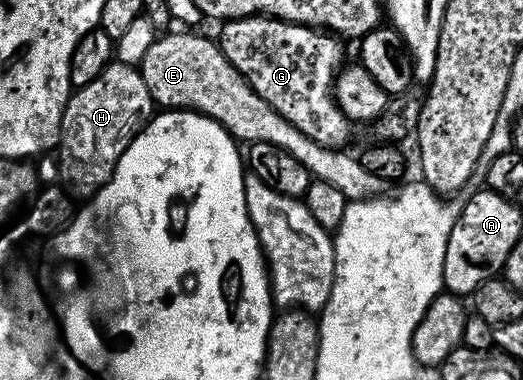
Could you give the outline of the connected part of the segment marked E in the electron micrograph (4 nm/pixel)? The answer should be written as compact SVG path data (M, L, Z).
M169 33L166 37L158 36L150 45L150 49L139 64L143 83L147 83L147 91L153 97L158 106L169 111L196 111L210 117L222 125L230 137L238 142L258 141L261 145L274 145L285 153L294 157L300 168L308 171L316 180L326 181L331 187L338 189L344 195L346 202L368 201L371 197L384 194L387 189L386 181L372 168L360 165L353 157L348 157L345 151L326 149L312 141L305 133L301 132L293 122L282 117L280 113L268 105L263 98L254 91L253 86L245 80L245 77L223 55L220 44L216 40L208 41L197 33Z

